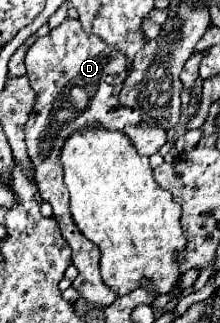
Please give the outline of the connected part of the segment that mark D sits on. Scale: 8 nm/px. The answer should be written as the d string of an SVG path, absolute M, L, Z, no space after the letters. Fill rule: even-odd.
M70 17L56 29L52 29L46 37L36 39L26 53L26 77L30 79L30 85L36 93L34 111L30 113L30 119L24 127L28 155L36 171L34 179L38 183L42 199L48 201L54 209L54 217L62 229L62 237L72 247L72 263L78 267L78 277L72 281L72 287L92 307L106 307L114 303L118 299L118 293L106 287L98 271L98 245L90 243L78 231L70 215L66 185L62 181L62 165L58 163L58 151L62 149L66 135L72 135L88 123L98 123L106 129L124 131L140 155L150 157L158 153L158 149L166 143L166 131L150 127L140 119L138 111L120 105L118 93L122 89L122 75L126 75L126 59L122 59L122 53L110 51L110 47L106 47L102 39L84 31L78 19Z

